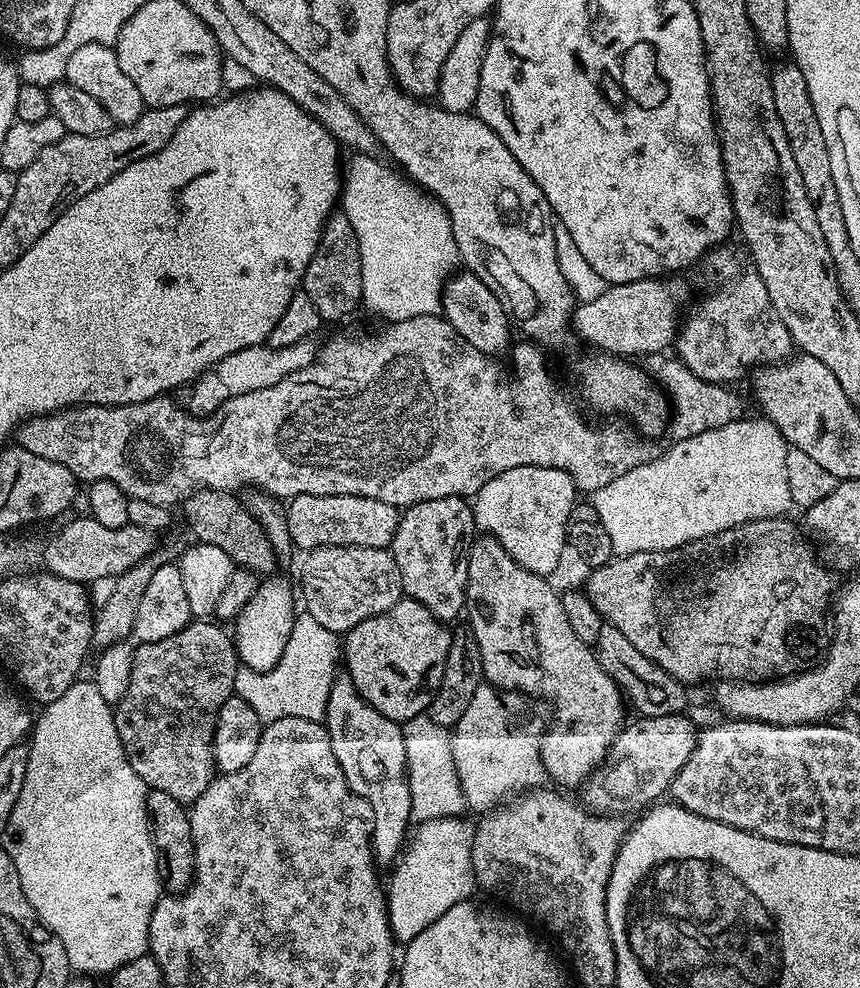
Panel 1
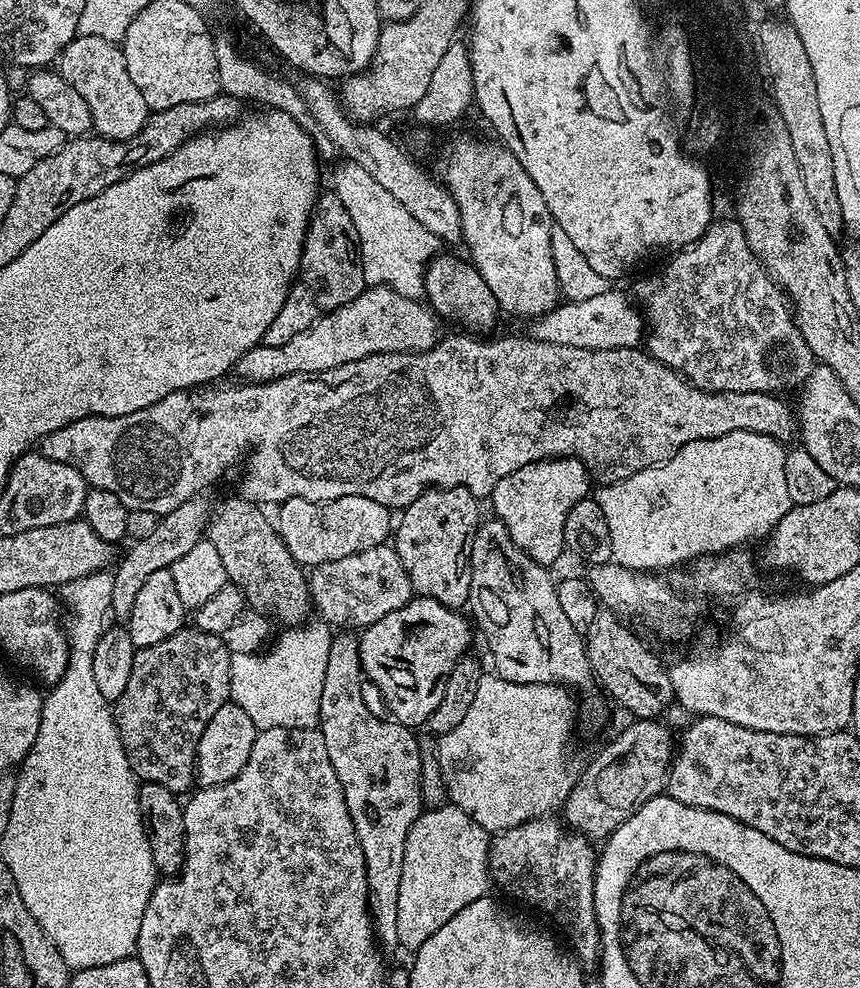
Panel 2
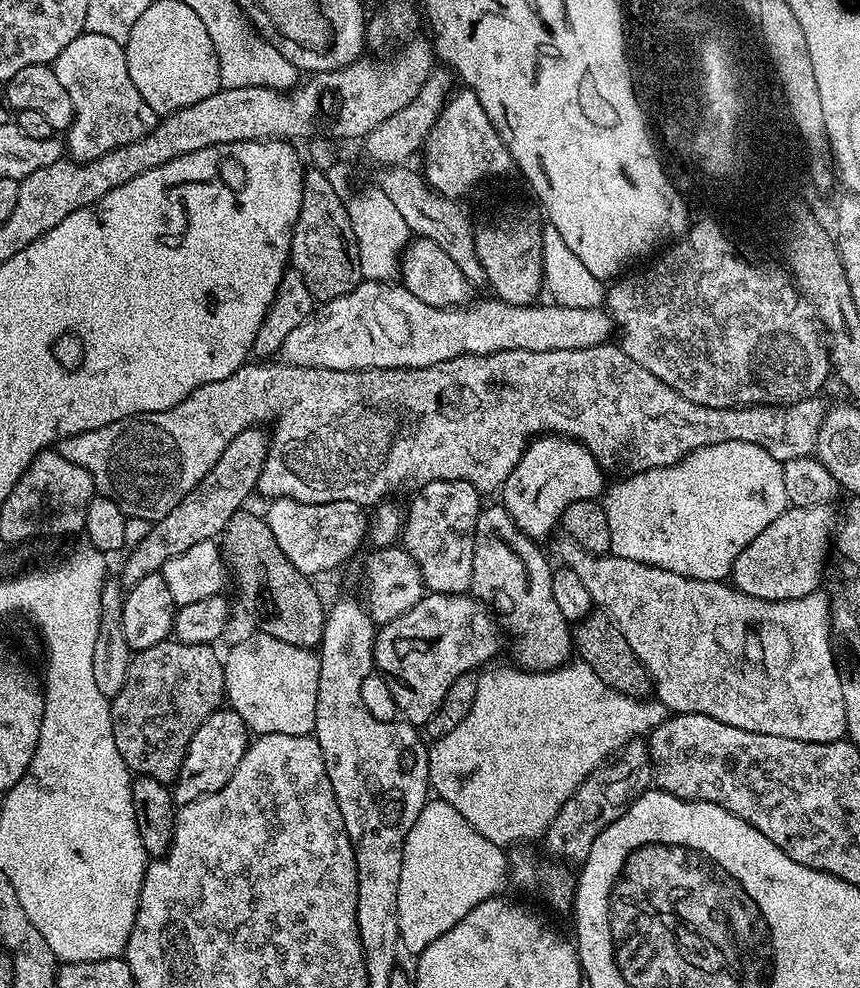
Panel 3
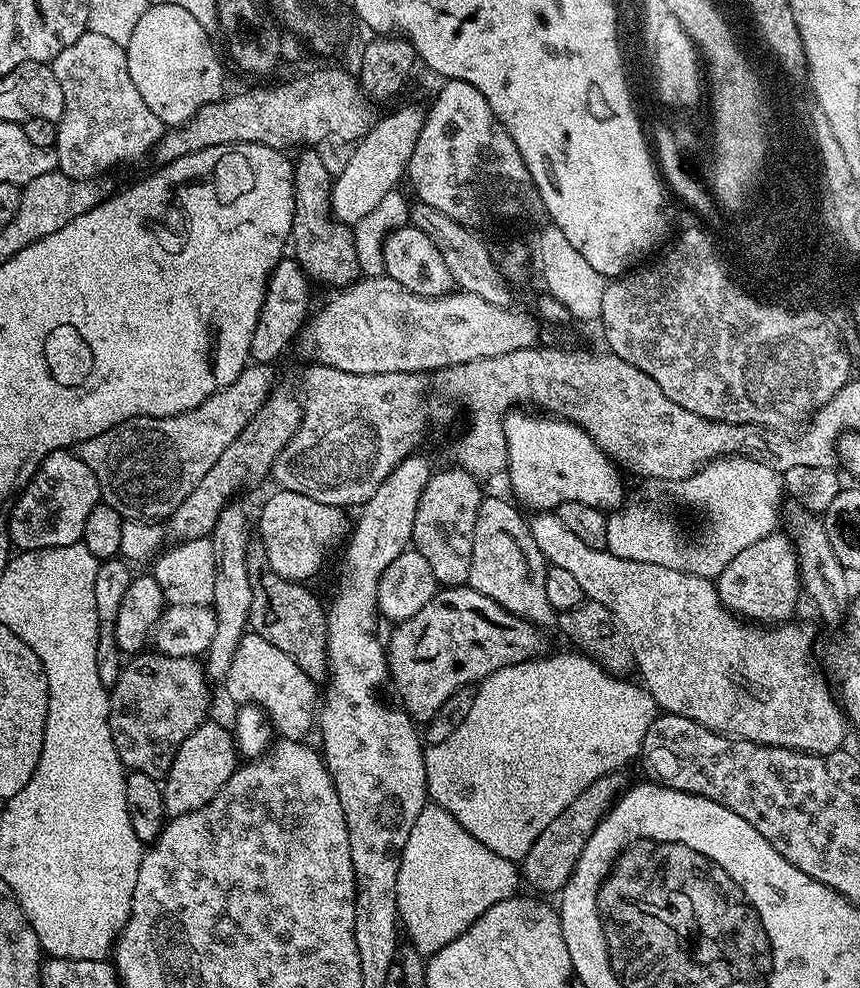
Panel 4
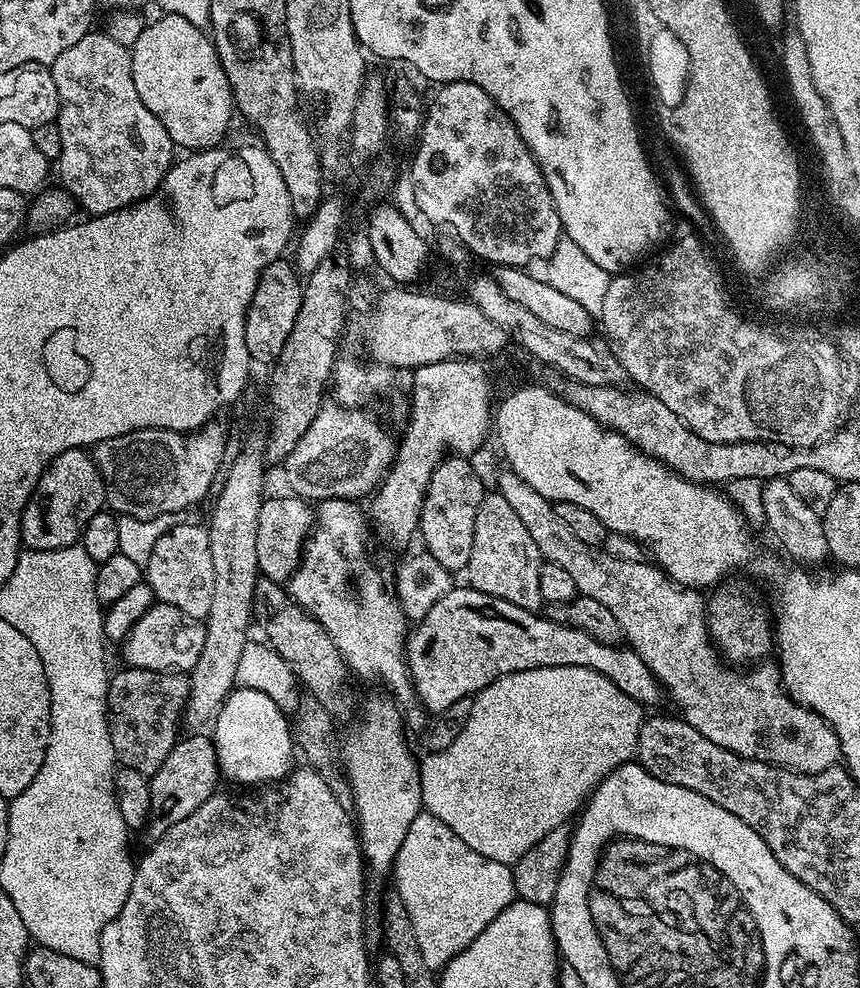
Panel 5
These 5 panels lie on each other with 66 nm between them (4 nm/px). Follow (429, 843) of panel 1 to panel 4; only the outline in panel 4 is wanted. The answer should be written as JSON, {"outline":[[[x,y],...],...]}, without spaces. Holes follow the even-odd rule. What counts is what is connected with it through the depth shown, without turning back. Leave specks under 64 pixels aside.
{"outline":[[[429,802],[425,804],[422,814],[418,814],[414,826],[410,826],[410,838],[406,838],[406,846],[402,850],[398,866],[396,901],[403,931],[406,936],[408,934],[407,939],[421,956],[433,956],[435,952],[442,950],[442,946],[454,942],[454,938],[461,936],[474,921],[482,918],[482,914],[486,914],[490,906],[517,895],[519,888],[516,887],[521,884],[521,873],[513,861],[502,858],[494,854],[494,850],[482,846],[478,838],[462,830],[454,814]]]}

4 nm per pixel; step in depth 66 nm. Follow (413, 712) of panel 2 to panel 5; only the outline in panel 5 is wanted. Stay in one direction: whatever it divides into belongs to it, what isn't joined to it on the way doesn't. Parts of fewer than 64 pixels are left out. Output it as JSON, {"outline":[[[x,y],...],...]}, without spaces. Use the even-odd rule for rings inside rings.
{"outline":[[[453,586],[451,590],[434,606],[430,606],[430,614],[426,614],[409,631],[406,641],[406,659],[408,674],[412,677],[412,691],[415,699],[432,714],[445,712],[454,702],[467,696],[473,697],[482,691],[490,682],[502,678],[511,672],[521,672],[531,668],[546,666],[586,666],[614,682],[624,694],[630,694],[642,706],[656,704],[662,700],[662,689],[656,676],[642,662],[640,655],[632,648],[620,644],[603,644],[590,634],[572,628],[569,624],[559,624],[548,619],[547,615],[537,614],[522,606],[514,606],[514,602],[506,602],[497,596],[486,594],[471,586]]]}

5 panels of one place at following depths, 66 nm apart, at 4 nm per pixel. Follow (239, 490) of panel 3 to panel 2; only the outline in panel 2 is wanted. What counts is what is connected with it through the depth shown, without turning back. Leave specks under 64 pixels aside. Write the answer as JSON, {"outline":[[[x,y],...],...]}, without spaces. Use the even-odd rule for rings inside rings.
{"outline":[[[197,494],[178,510],[170,510],[170,514],[159,517],[151,534],[146,534],[146,538],[135,541],[132,549],[125,554],[115,565],[111,576],[114,580],[113,600],[110,609],[111,615],[116,615],[117,621],[127,621],[130,610],[134,610],[134,602],[138,599],[138,594],[142,591],[142,586],[158,570],[171,566],[178,562],[178,558],[184,557],[193,546],[198,546],[200,540],[205,539],[208,530],[208,517],[210,515],[210,504],[208,508],[207,495]]]}

